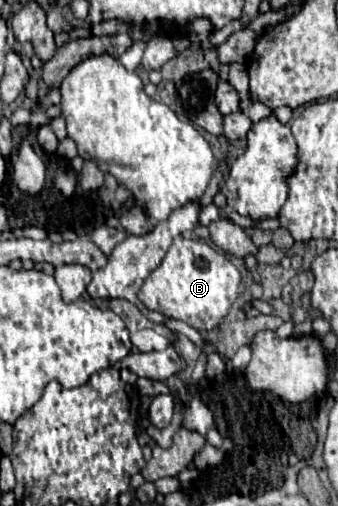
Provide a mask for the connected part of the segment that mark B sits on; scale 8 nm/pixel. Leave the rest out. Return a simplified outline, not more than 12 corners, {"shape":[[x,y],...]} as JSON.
{"shape":[[176,237],[138,299],[196,331],[240,293],[226,253]]}

